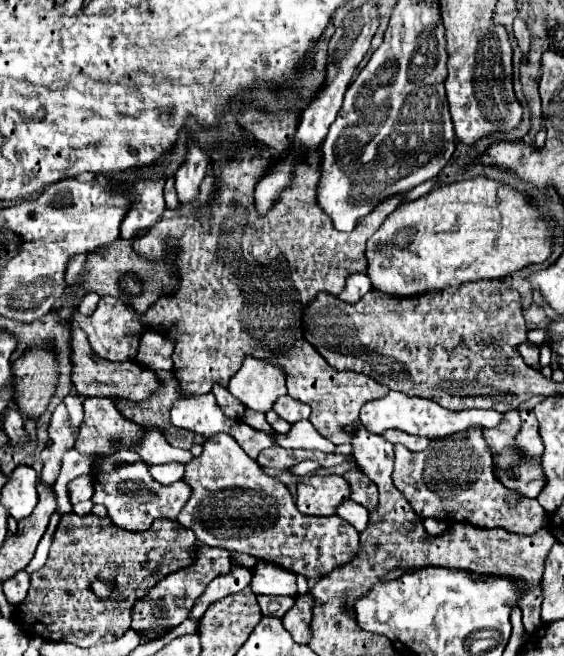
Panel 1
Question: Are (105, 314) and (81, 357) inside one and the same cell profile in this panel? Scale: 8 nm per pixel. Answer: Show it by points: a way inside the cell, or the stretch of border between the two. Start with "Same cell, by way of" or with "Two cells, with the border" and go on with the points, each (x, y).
Two cells, with the border (74, 326), (78, 326), (86, 332), (90, 347), (98, 357), (115, 362), (135, 360)

